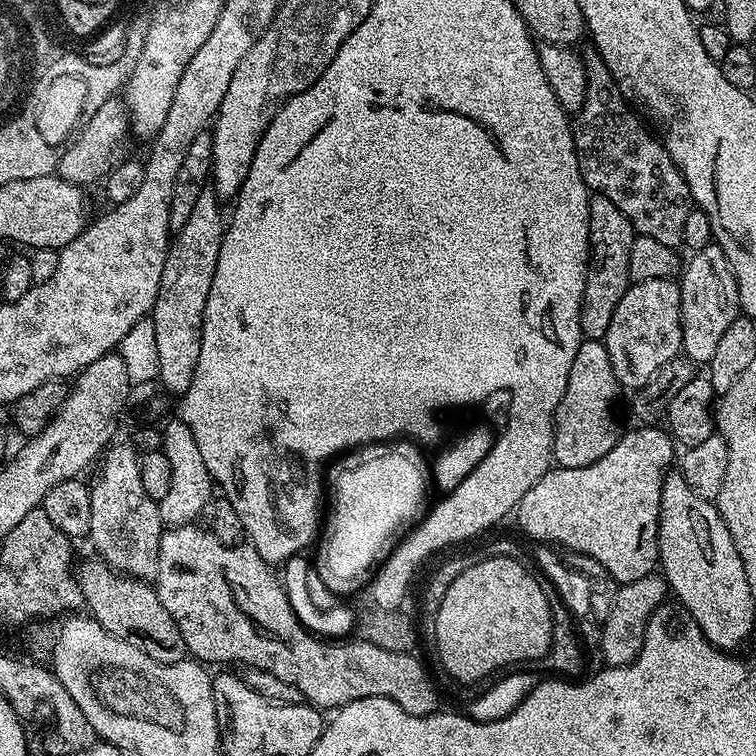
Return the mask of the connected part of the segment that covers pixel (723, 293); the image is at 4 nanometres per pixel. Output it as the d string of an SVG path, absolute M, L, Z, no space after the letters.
M715 242L707 244L691 258L693 260L689 264L687 261L682 272L684 280L679 281L680 321L684 331L682 352L693 365L704 366L710 358L714 358L714 350L718 347L718 341L726 326L730 326L730 322L734 322L734 318L741 315L738 286L726 254L722 254Z

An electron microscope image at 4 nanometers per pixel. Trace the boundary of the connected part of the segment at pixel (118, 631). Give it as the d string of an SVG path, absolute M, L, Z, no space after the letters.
M99 558L79 561L74 575L80 583L84 595L84 608L92 619L99 622L110 634L130 642L130 646L138 646L142 654L154 658L163 664L176 664L185 659L186 649L182 630L178 630L178 622L170 618L170 610L162 606L155 587L147 580L136 580L112 571L110 565Z

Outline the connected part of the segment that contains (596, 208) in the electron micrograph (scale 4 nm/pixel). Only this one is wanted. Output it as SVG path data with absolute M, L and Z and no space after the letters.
M593 195L588 202L588 277L580 307L580 335L583 339L603 340L606 330L610 330L614 309L622 299L622 294L626 294L630 283L630 250L633 239L634 229L626 214L622 214L622 210L618 210L618 206L610 202L610 198Z

